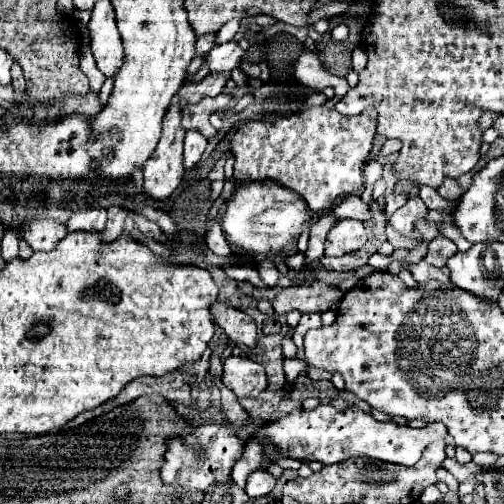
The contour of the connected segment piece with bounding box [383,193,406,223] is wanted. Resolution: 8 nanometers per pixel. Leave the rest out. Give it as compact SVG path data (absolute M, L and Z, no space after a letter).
M390 193L390 195L386 195L383 209L386 223L389 222L392 214L397 209L400 209L404 203L406 203L406 197L402 193Z

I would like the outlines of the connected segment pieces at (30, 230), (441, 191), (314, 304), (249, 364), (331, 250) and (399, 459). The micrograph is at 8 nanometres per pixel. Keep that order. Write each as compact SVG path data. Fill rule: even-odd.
M42 219L42 221L28 221L22 227L22 239L34 249L34 251L52 251L60 239L64 239L68 233L64 223Z
M446 175L446 179L442 181L442 185L436 191L444 199L460 199L462 193L464 193L464 189L460 187L460 183L454 177L448 177L448 175Z
M310 281L282 289L274 297L272 305L276 315L284 315L292 309L298 309L302 313L324 313L340 299L342 291L336 285L328 285L324 281Z
M228 357L224 361L222 383L238 397L258 397L268 385L264 367L248 357Z
M342 219L334 223L326 237L326 255L340 257L352 251L358 251L366 243L366 225L356 219Z
M328 403L318 405L316 409L296 409L288 413L286 417L268 423L264 429L264 437L270 439L272 445L280 449L280 453L302 459L302 461L320 461L324 465L340 463L350 457L370 457L370 459L382 459L398 465L414 465L424 449L438 439L446 437L446 425L444 423L428 423L422 429L412 429L408 425L396 425L392 421L376 421L370 413L358 411L358 409L344 409L336 411Z

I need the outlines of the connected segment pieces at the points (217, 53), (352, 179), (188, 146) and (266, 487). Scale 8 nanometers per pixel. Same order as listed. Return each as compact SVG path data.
M236 41L216 45L206 57L206 67L210 73L226 73L240 65L244 51L236 45Z
M314 107L302 113L284 115L278 121L248 121L242 123L238 131L234 131L230 139L230 151L234 155L234 181L250 183L250 181L266 181L272 179L288 189L300 193L312 213L322 213L330 209L334 203L348 195L358 195L364 187L362 165L368 161L372 139L376 135L376 115L360 113L360 115L342 115L336 107Z
M186 131L186 139L184 139L184 167L186 169L192 169L198 163L204 147L206 147L206 137L202 133Z
M258 469L258 471L254 471L254 473L248 475L248 481L246 481L246 493L248 493L250 499L262 497L262 495L272 493L274 485L276 485L276 477L270 475L270 473L264 471L264 469Z

